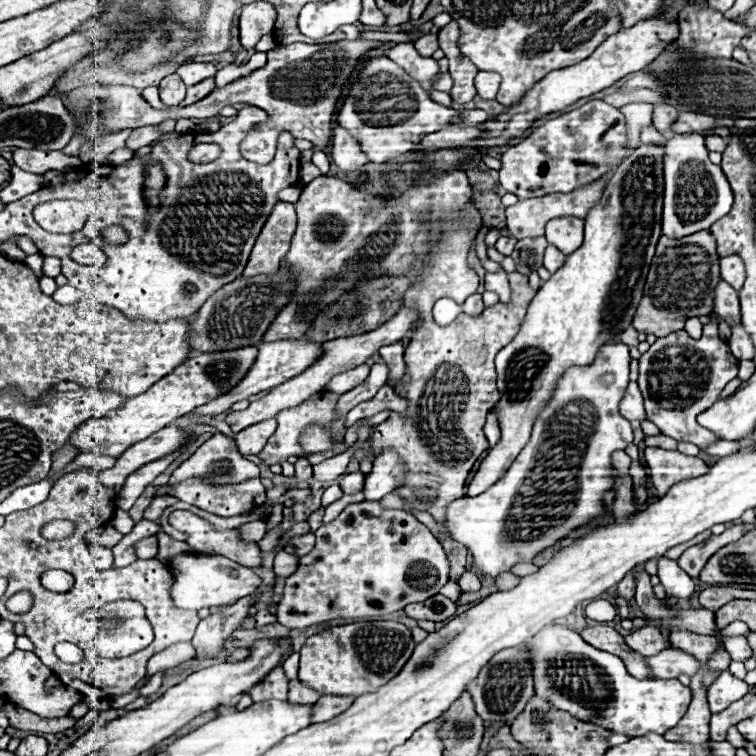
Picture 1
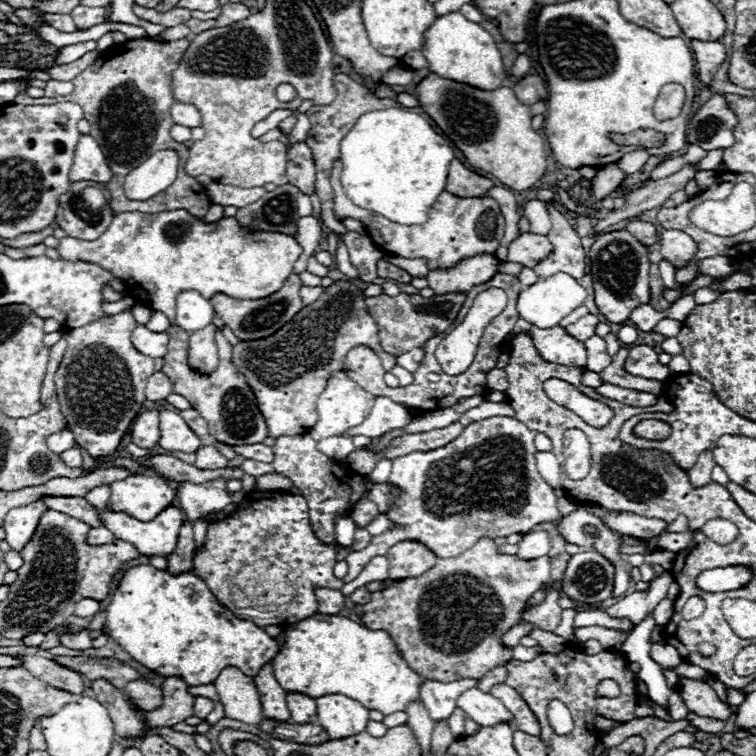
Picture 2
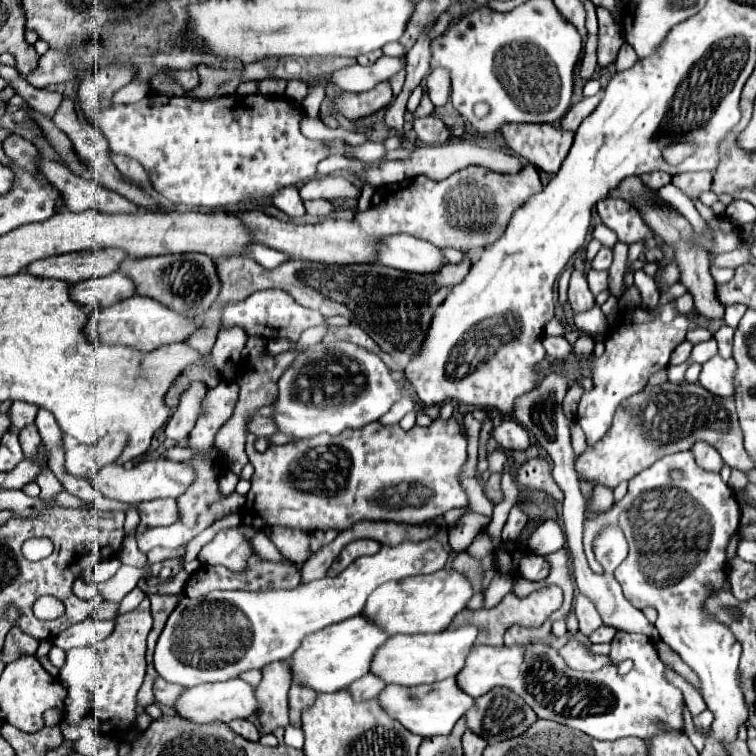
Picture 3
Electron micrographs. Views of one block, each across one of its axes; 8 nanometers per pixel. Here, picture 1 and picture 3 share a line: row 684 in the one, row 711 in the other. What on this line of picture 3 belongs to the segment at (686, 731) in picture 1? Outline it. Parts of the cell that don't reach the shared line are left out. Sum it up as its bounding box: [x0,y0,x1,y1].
[666,666,706,716]

